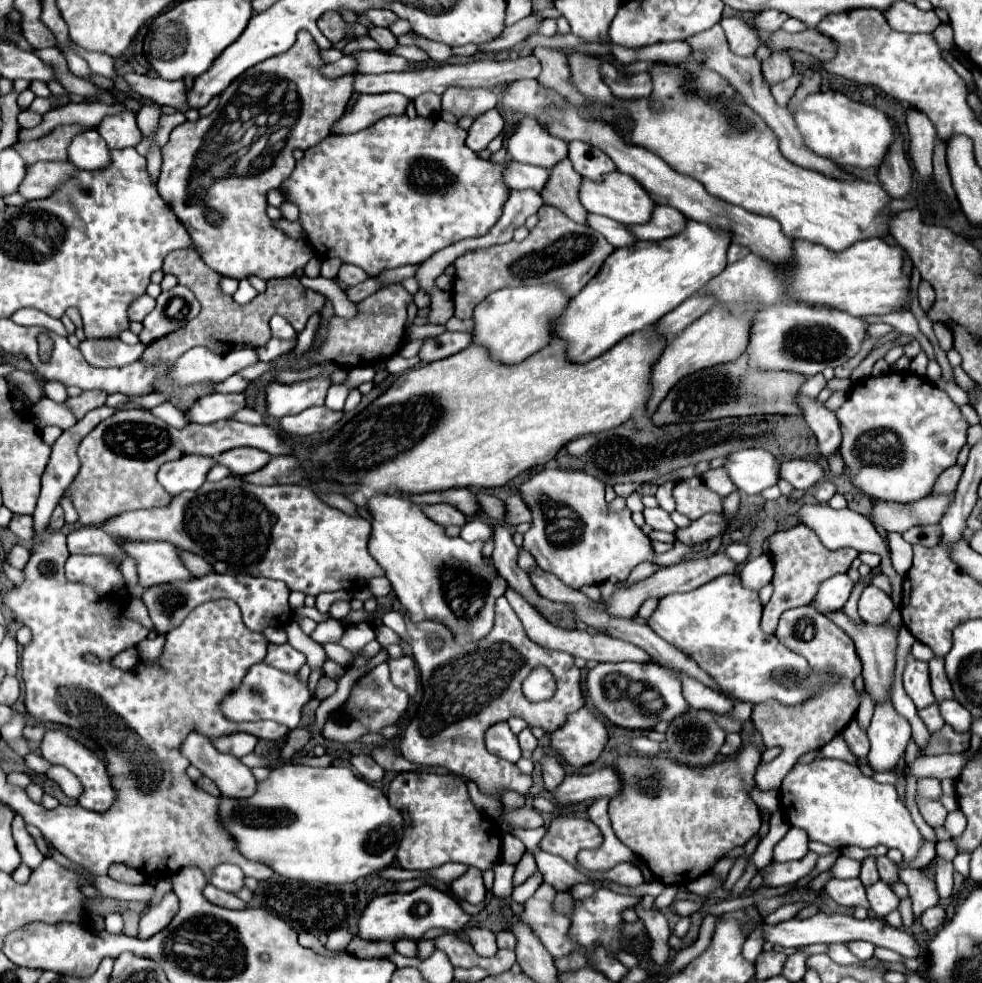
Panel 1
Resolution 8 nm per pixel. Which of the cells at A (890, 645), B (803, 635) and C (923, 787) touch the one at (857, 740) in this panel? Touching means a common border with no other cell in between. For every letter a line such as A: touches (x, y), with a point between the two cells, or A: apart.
A: apart
B: touches (847, 724)
C: apart

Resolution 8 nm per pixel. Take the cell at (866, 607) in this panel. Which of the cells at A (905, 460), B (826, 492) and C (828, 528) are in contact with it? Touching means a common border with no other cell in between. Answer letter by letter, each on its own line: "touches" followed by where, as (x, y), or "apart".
A: apart
B: apart
C: touches (892, 601)

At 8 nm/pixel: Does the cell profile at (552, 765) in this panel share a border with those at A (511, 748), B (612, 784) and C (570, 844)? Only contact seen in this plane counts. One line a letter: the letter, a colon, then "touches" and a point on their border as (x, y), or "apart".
A: apart
B: touches (559, 784)
C: apart

